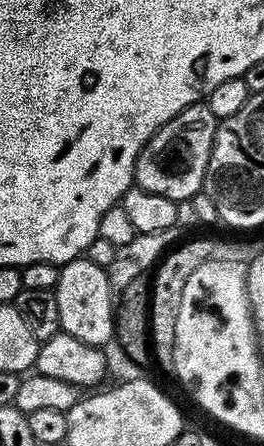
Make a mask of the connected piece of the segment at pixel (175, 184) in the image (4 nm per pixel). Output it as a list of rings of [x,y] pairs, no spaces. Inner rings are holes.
[[[203,101],[181,109],[177,117],[161,125],[157,134],[139,150],[134,186],[145,189],[145,193],[161,193],[161,197],[176,201],[192,199],[198,191],[204,190],[219,121],[213,117],[213,109],[209,109]]]

